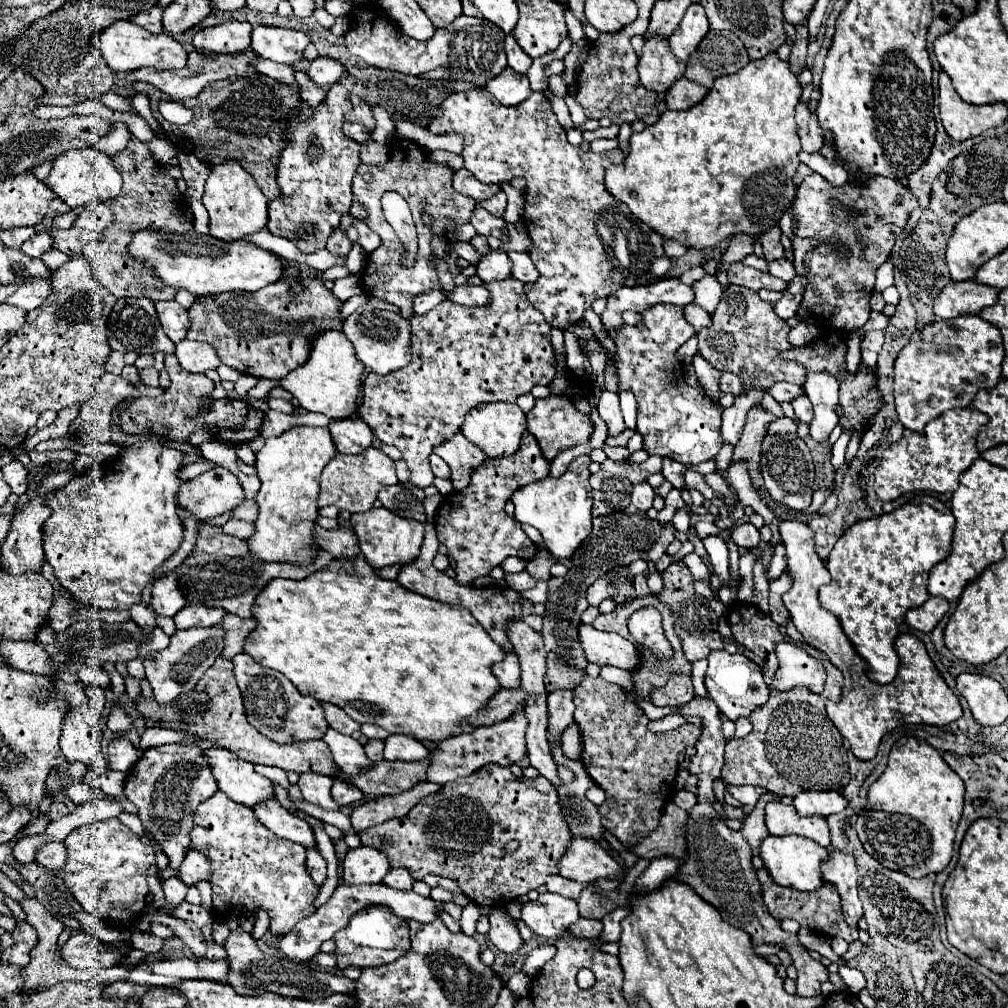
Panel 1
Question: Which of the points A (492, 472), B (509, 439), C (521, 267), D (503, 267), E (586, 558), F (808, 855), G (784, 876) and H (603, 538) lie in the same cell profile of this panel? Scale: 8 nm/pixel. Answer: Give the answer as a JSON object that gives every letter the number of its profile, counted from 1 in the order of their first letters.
{"A":1,"B":2,"C":3,"D":4,"E":5,"F":6,"G":6,"H":5}

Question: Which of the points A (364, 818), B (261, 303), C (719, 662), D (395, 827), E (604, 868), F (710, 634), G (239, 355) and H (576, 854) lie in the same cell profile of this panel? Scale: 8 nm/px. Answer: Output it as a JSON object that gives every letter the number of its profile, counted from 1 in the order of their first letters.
{"A":1,"B":2,"C":3,"D":4,"E":5,"F":6,"G":2,"H":5}

